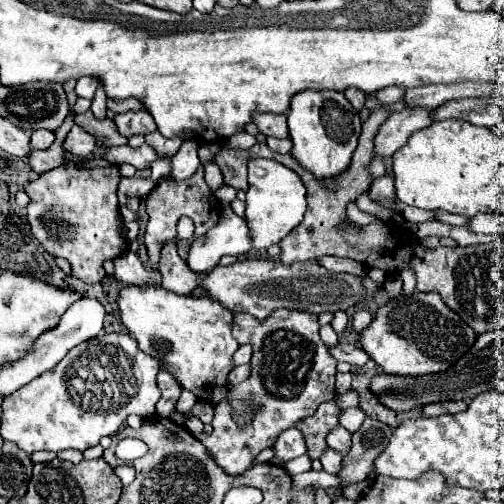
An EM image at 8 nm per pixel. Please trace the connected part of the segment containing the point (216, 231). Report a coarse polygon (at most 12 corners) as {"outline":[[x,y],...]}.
{"outline":[[230,204],[196,238],[188,266],[198,276],[226,254],[250,250],[248,226]]}

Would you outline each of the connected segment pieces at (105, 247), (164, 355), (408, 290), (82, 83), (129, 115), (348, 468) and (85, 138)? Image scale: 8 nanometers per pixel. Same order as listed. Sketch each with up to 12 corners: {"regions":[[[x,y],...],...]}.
{"regions":[[[64,164],[26,186],[28,222],[72,276],[102,282],[120,236],[118,168]],[[124,288],[124,326],[198,400],[228,400],[232,312]],[[410,269],[400,272],[402,291],[411,295],[416,287],[416,277]],[[80,78],[76,94],[92,100],[100,82],[96,78]],[[146,110],[116,114],[126,138],[150,134],[156,122]],[[366,418],[342,458],[338,488],[366,480],[390,426]],[[72,126],[64,148],[72,156],[86,158],[96,148],[92,136]]]}

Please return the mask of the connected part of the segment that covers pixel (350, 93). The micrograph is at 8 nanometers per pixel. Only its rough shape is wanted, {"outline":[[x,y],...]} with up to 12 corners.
{"outline":[[356,88],[344,92],[356,110],[362,110],[364,96]]}

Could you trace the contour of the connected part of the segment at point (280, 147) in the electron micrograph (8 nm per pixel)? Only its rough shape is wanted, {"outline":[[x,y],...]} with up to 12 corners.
{"outline":[[267,137],[272,151],[288,154],[292,148],[289,139]]}

